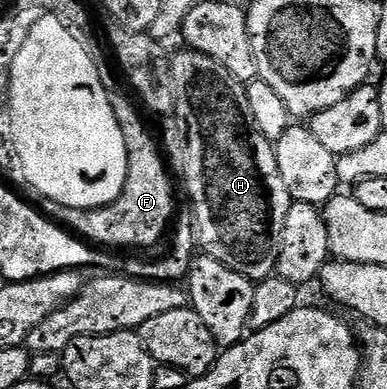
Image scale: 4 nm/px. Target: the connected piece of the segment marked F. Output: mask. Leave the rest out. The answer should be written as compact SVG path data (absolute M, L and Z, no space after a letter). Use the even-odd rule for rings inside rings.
M115 88L109 90L111 108L115 108L115 120L119 120L119 128L123 128L123 140L127 144L129 153L127 180L123 184L121 195L111 204L94 210L71 208L50 198L41 198L39 209L45 217L56 222L58 226L65 227L76 237L94 247L112 248L117 252L145 252L148 251L145 250L148 246L155 245L164 234L166 237L174 221L173 182L169 179L165 158L161 155L152 132L145 127L145 122L141 119L142 111L140 109L137 111L133 107L134 99L128 93L126 94ZM109 246L114 246L114 248Z

